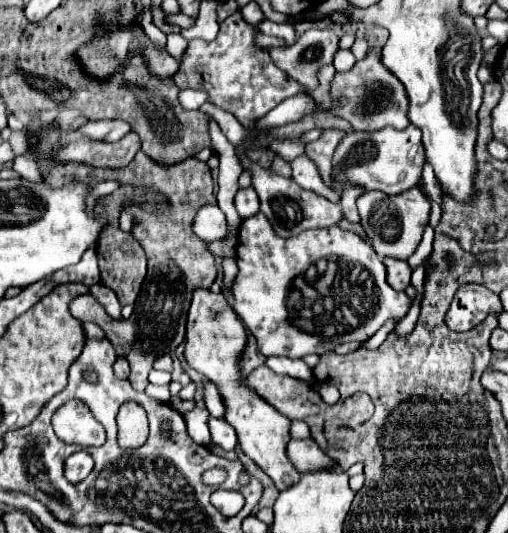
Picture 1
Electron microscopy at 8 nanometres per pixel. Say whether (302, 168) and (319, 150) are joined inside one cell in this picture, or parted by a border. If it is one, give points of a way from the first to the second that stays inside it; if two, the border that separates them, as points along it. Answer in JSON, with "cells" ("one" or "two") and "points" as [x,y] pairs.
{"cells":"two","points":[[304,155],[307,155],[308,159],[311,159],[312,163],[319,168],[321,180],[329,188],[340,192]]}

